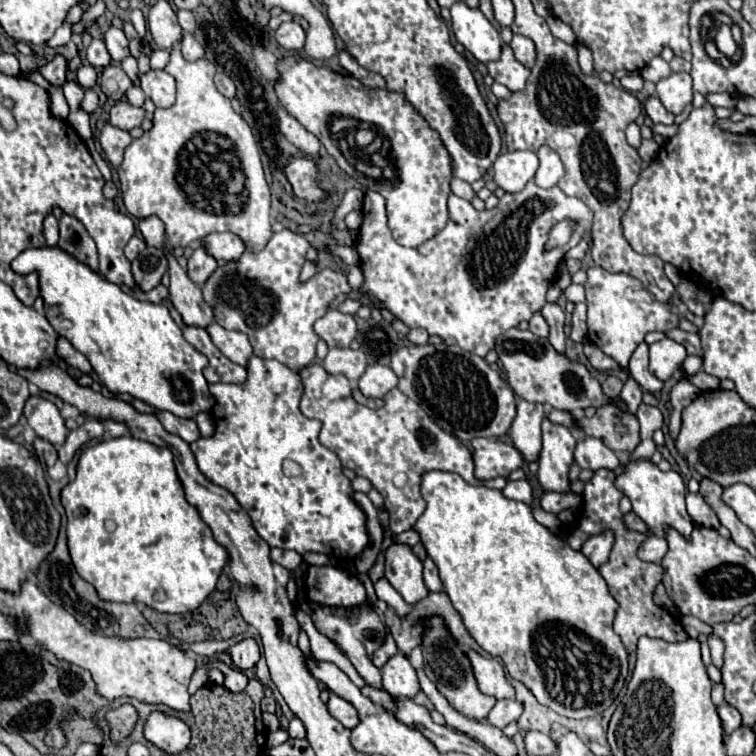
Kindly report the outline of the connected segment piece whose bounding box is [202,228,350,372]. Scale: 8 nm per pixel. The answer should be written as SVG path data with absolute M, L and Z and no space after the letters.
M284 228L262 250L246 250L240 260L218 266L202 286L204 300L212 306L214 320L222 328L248 334L256 356L274 358L294 372L300 372L316 358L318 336L314 322L326 314L332 298L350 290L344 272L332 268L318 270L316 276L302 284L300 270L306 262L308 248L310 242L304 234Z

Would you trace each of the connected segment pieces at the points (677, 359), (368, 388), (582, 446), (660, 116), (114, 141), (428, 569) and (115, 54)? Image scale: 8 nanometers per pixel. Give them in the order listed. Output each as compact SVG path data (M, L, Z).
M664 338L656 344L650 344L650 372L660 378L660 380L668 380L672 378L674 370L684 362L686 358L686 348L670 338Z
M382 364L368 366L364 376L360 376L358 380L358 388L368 398L386 396L392 388L396 388L396 384L398 384L398 376L392 372L390 366L382 366Z
M582 438L576 444L574 450L574 460L580 468L586 468L586 458L588 458L588 468L590 470L600 470L600 468L608 468L608 470L618 470L620 468L620 460L616 458L616 454L608 448L600 439Z
M656 96L646 98L644 110L646 110L646 116L648 116L654 124L674 124L674 114L670 114Z
M106 124L102 128L100 144L102 144L102 150L104 150L108 162L114 168L118 168L122 164L122 154L130 146L130 142L132 142L132 136L126 130L120 130L120 128L112 126L112 124Z
M426 558L426 562L424 562L424 582L426 582L430 592L442 592L444 590L442 580L438 576L438 568L430 558Z
M110 26L104 34L104 42L108 46L108 52L112 56L114 62L122 62L130 50L128 50L128 38L124 36L122 28L116 28L116 26Z

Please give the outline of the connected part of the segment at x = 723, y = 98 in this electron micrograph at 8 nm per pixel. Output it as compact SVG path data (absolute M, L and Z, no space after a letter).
M710 93L706 95L707 101L712 104L713 107L735 107L737 99L728 93Z

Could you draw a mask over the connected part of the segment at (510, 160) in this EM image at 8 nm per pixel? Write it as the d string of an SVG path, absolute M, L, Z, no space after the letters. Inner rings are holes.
M504 152L494 162L494 182L506 192L520 192L538 170L534 152Z

